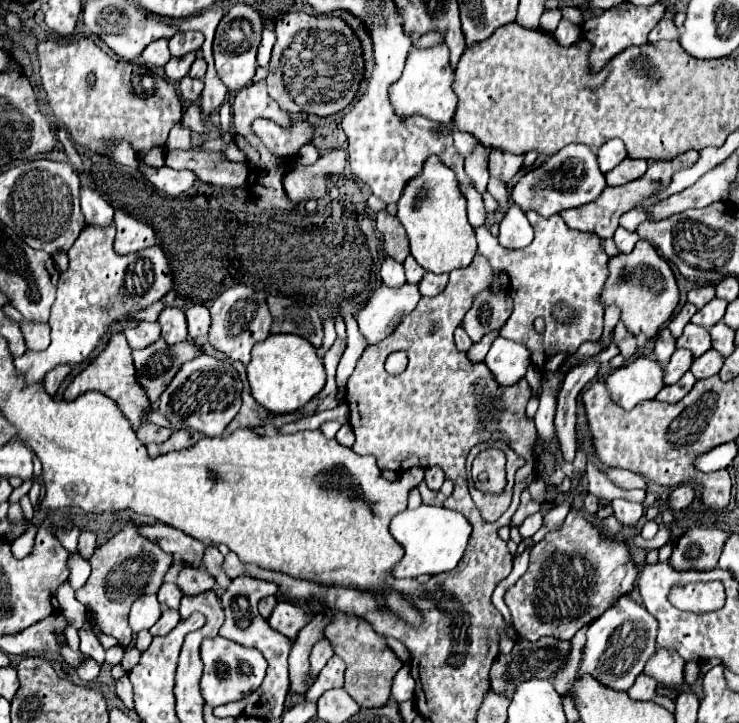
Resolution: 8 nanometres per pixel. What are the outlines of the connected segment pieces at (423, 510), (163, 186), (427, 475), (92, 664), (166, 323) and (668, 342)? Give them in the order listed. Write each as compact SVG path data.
M422 504L416 510L404 510L390 522L390 534L404 548L404 558L392 570L396 578L416 578L420 574L440 574L454 570L468 544L468 520L464 514L444 506Z
M170 166L148 168L144 174L152 186L160 188L162 192L166 192L170 196L178 196L178 194L190 190L194 186L194 182L198 180L196 174L192 174L192 170L174 170Z
M430 466L424 470L424 482L428 484L428 488L432 490L440 490L442 482L444 482L444 470L440 470L440 466Z
M86 656L86 658L76 666L76 672L78 672L78 676L80 676L84 682L92 682L92 680L98 676L100 666L98 666L98 662L96 662L94 658Z
M164 308L158 316L158 322L162 328L162 338L168 344L182 342L188 336L186 318L184 318L184 312L180 308Z
M664 328L664 330L658 334L658 338L656 338L656 346L654 346L654 358L656 358L662 366L668 364L672 352L674 352L674 348L676 348L674 342L676 342L676 340L672 338L672 334L670 334L668 328Z

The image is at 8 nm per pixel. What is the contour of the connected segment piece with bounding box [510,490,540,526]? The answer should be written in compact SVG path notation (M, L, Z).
M524 490L524 492L522 492L522 502L520 502L516 514L512 516L512 524L510 524L510 526L520 526L526 516L530 516L530 514L534 514L534 512L538 512L538 510L540 510L540 504L532 502L530 494Z

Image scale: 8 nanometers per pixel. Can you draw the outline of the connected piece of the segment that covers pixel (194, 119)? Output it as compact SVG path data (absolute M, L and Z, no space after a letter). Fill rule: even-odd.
M198 102L190 104L190 108L186 110L186 114L184 114L184 118L180 120L180 124L188 126L188 128L194 130L194 132L208 132L206 126L204 126L204 120L202 120L202 108L200 108Z

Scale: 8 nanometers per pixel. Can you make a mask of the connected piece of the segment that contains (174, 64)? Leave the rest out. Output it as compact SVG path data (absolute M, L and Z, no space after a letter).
M192 52L192 54L186 54L184 58L170 58L170 62L164 66L166 76L168 76L172 82L178 82L180 78L184 78L184 76L188 74L194 58L196 58L194 52Z

